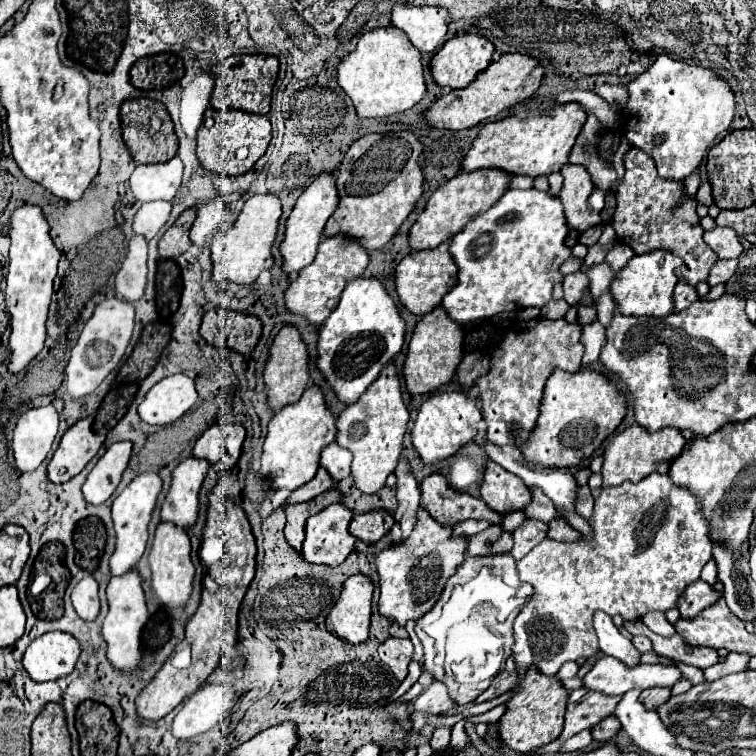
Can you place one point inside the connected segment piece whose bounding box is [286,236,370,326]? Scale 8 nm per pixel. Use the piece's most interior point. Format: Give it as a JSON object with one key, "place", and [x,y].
{"place":[315,292]}

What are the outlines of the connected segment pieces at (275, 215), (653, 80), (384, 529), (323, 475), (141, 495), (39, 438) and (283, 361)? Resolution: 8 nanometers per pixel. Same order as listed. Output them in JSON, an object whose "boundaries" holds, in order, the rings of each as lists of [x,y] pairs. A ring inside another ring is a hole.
{"boundaries":[[[[256,194],[252,196],[238,220],[232,228],[228,228],[222,234],[216,234],[212,240],[212,260],[214,260],[214,280],[218,282],[236,282],[236,284],[254,284],[260,272],[270,270],[274,264],[272,256],[272,244],[276,240],[278,222],[280,222],[282,210],[280,200],[274,194]]],[[[660,54],[654,64],[626,84],[628,102],[620,110],[624,138],[654,158],[658,174],[668,180],[684,180],[702,162],[706,150],[720,132],[726,132],[736,116],[736,100],[730,84],[712,68],[692,66]]],[[[370,510],[364,514],[356,514],[350,522],[350,534],[360,538],[366,544],[378,542],[382,536],[390,532],[394,526],[394,518],[386,510]]],[[[318,468],[316,476],[314,476],[308,484],[300,486],[298,490],[294,490],[294,492],[288,496],[288,500],[286,500],[286,502],[296,504],[296,502],[312,500],[312,498],[316,498],[318,494],[322,494],[322,492],[330,490],[330,488],[332,488],[332,484],[334,484],[332,476],[328,476],[328,472],[324,472],[324,468]]],[[[144,472],[144,474],[136,476],[124,488],[124,492],[114,500],[112,518],[114,518],[114,526],[116,526],[116,552],[110,558],[112,576],[120,576],[120,574],[128,572],[142,558],[142,554],[146,550],[146,544],[148,544],[148,536],[150,536],[148,534],[150,516],[156,508],[156,500],[158,500],[160,494],[162,494],[162,478],[156,472]]],[[[54,406],[32,408],[24,412],[12,436],[14,466],[20,472],[36,470],[52,450],[56,434],[58,434],[58,412]]],[[[284,324],[280,332],[274,338],[274,344],[270,348],[270,358],[264,366],[264,382],[268,388],[268,404],[274,410],[284,408],[286,404],[294,404],[300,400],[302,392],[306,390],[310,380],[310,370],[308,370],[308,348],[294,324]]]]}

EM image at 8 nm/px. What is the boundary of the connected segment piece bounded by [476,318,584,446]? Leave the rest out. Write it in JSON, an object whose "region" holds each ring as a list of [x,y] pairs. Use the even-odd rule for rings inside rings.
{"region":[[[534,318],[530,322],[516,324],[492,352],[492,366],[486,376],[480,376],[476,384],[480,386],[482,416],[486,422],[486,438],[496,446],[518,446],[530,436],[534,422],[538,418],[538,404],[542,398],[542,388],[548,376],[560,368],[576,372],[584,354],[584,344],[580,342],[582,326],[568,324],[566,320]]]}

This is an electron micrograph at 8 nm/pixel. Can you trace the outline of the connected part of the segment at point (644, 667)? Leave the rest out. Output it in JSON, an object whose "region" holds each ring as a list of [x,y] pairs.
{"region":[[[612,656],[600,658],[594,668],[584,676],[584,684],[588,690],[596,690],[602,694],[624,694],[632,688],[652,688],[666,686],[672,688],[682,680],[682,672],[676,666],[662,664],[638,664],[636,668],[624,668],[620,660]]]}

